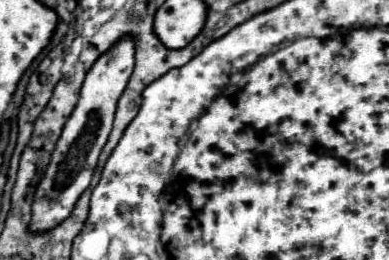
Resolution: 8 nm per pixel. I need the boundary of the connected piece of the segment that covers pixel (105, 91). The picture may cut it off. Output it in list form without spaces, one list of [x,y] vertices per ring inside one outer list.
[[[122,39],[112,49],[108,49],[86,73],[80,99],[64,125],[64,131],[56,143],[50,163],[40,179],[32,203],[32,217],[28,229],[32,233],[46,233],[70,217],[76,201],[88,189],[92,173],[98,163],[98,155],[112,131],[112,121],[116,113],[116,103],[126,89],[126,83],[134,69],[134,41]]]

